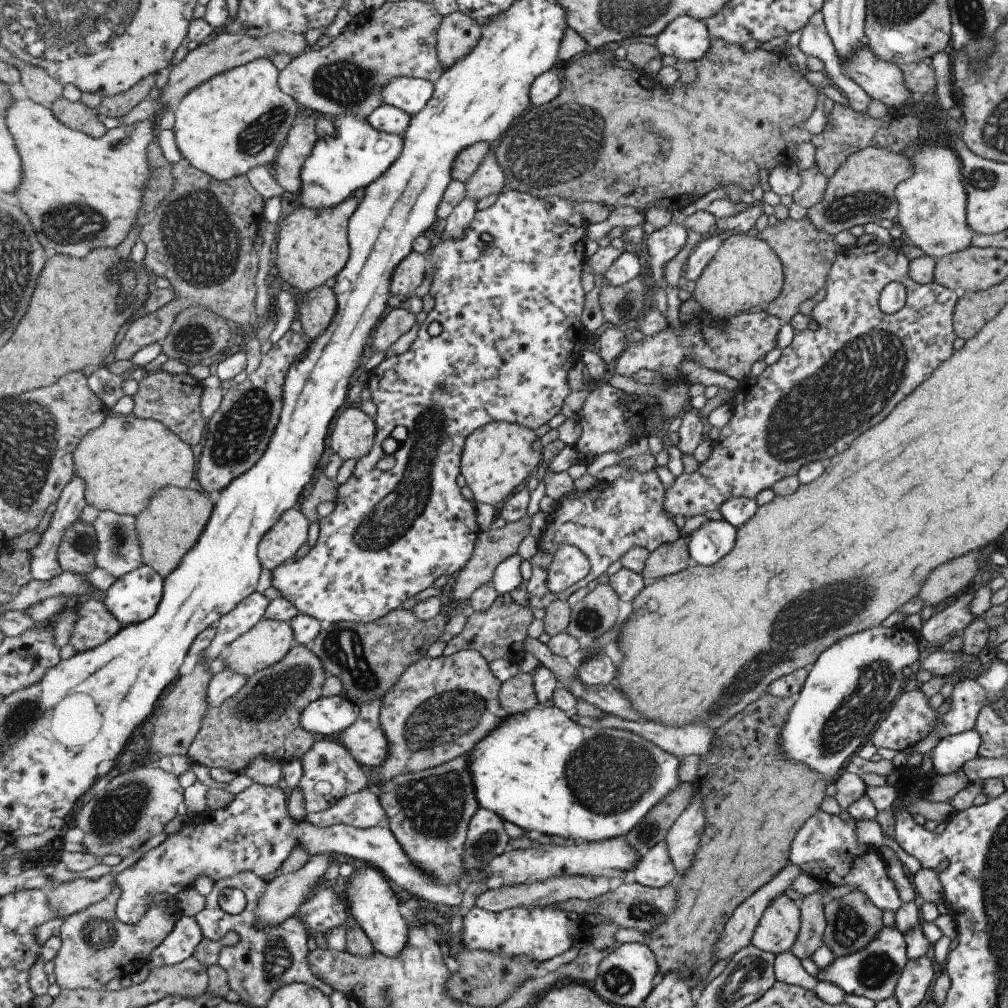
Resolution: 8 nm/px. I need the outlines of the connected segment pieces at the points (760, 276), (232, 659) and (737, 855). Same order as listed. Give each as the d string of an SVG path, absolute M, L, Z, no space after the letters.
M733 233L720 242L719 248L692 285L691 292L703 312L726 318L739 312L745 313L755 306L766 306L779 294L783 281L780 260L765 242L747 233Z
M263 617L253 629L230 644L230 653L222 660L226 665L224 670L231 670L249 680L254 674L270 669L274 664L281 662L291 652L296 642L296 634L291 622Z
M761 695L720 726L712 734L708 749L699 756L693 781L704 810L698 847L688 871L677 876L678 901L672 914L663 925L645 933L647 946L657 963L657 973L662 976L667 971L675 971L687 982L689 989L706 977L715 962L710 950L734 908L788 864L791 841L804 821L819 810L823 800L829 780L776 753L781 723L794 701L791 697Z

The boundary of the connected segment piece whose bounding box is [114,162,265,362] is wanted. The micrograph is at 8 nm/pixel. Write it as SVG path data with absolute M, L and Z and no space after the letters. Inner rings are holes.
M180 163L173 170L173 189L155 208L148 223L144 226L140 238L146 245L143 262L155 276L166 278L175 292L175 297L165 306L139 317L123 334L116 350L114 360L129 360L146 345L162 343L171 332L175 319L185 309L191 307L207 307L224 316L244 331L259 327L264 318L257 318L257 272L259 272L259 252L253 248L253 240L261 234L265 218L263 206L265 198L251 186L246 175L220 181L203 171L196 169L191 163Z

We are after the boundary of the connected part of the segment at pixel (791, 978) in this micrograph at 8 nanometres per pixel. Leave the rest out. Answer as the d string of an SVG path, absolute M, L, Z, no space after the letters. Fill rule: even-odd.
M785 951L774 956L772 971L777 981L788 985L797 985L805 990L812 991L816 985L816 978L808 975L791 951Z

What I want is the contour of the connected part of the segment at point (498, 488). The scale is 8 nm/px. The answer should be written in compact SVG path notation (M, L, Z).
M507 421L490 422L482 429L471 433L466 440L466 446L462 458L462 474L466 479L468 488L473 492L476 504L493 505L507 500L511 494L515 494L517 488L525 484L525 480L533 474L533 470L544 464L542 437L537 436L535 430L526 426Z

